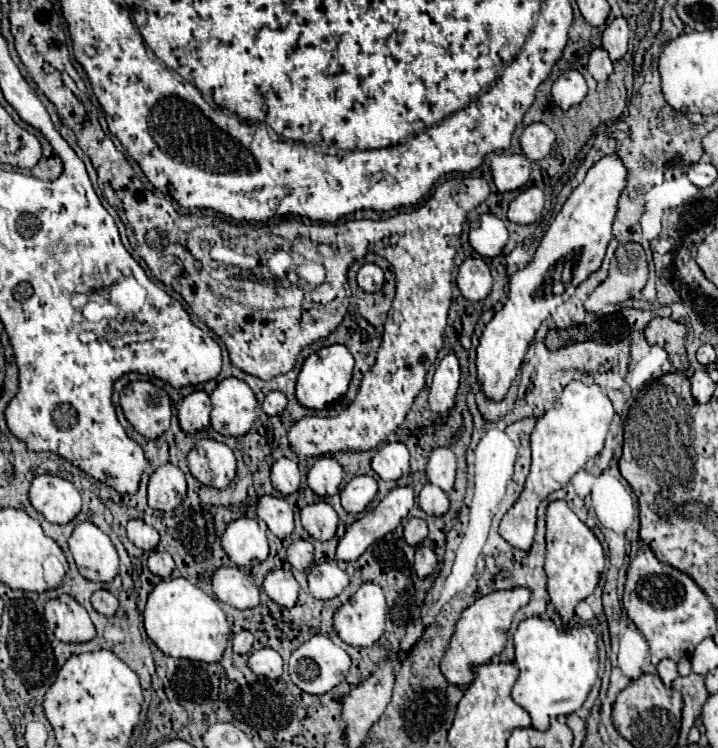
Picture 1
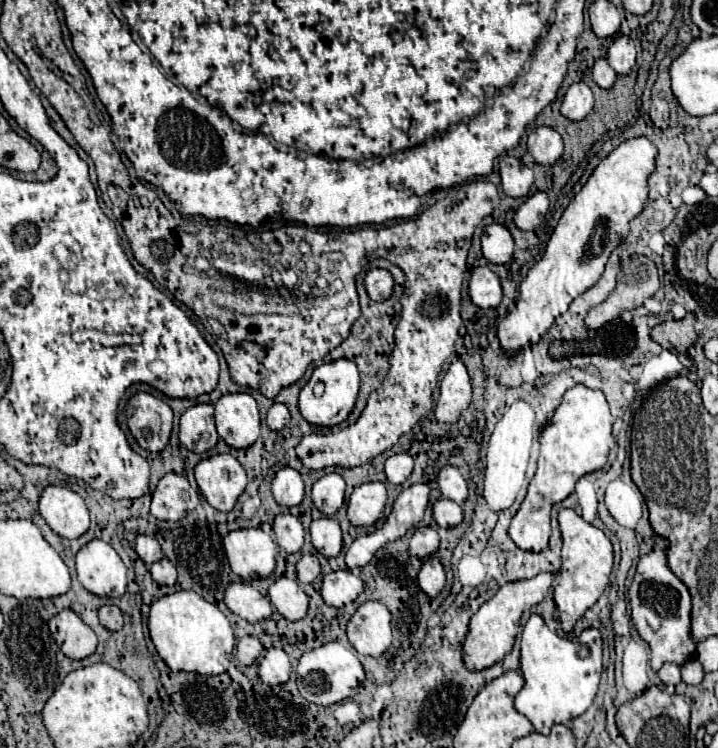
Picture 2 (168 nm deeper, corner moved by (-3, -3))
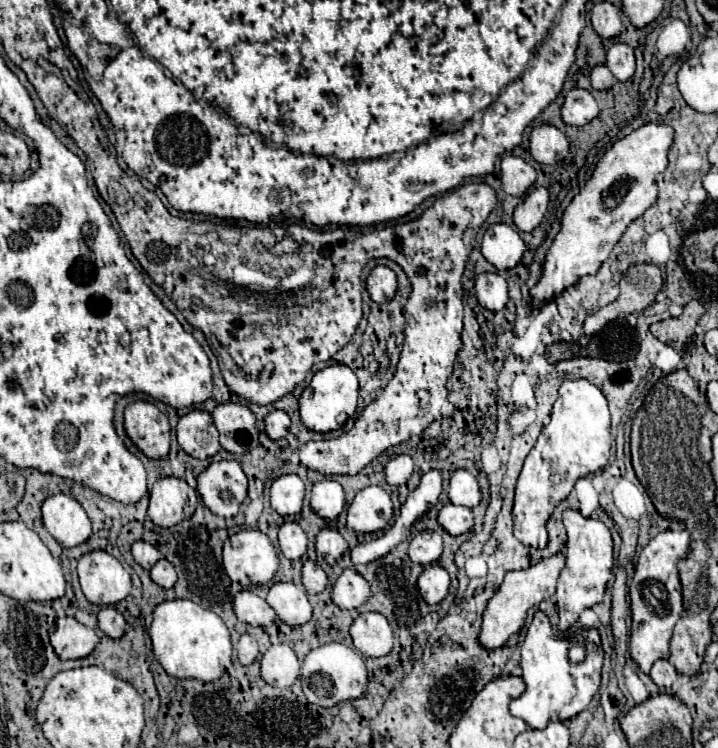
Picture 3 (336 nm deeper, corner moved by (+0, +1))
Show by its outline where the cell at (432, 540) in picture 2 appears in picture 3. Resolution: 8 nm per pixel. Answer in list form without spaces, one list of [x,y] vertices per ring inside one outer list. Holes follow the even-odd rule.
[[[424,530],[424,532],[416,534],[410,540],[408,554],[410,554],[412,562],[418,562],[422,566],[434,564],[442,554],[442,536],[434,530]]]

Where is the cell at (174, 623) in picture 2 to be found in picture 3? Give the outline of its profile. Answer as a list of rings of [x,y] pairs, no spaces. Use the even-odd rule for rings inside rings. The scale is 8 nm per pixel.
[[[164,600],[152,612],[152,626],[148,630],[152,638],[152,650],[162,668],[176,678],[196,678],[212,682],[220,678],[230,662],[232,642],[230,630],[224,620],[212,610],[202,608],[192,600]]]

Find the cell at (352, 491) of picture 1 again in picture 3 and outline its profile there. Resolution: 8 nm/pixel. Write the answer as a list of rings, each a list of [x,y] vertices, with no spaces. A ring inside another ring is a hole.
[[[368,486],[356,492],[348,506],[348,528],[354,532],[376,532],[388,526],[392,518],[392,500],[380,486]]]

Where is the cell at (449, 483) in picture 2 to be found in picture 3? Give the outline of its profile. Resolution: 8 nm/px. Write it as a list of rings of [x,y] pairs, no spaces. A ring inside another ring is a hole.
[[[454,470],[452,476],[450,476],[448,498],[450,498],[450,502],[462,504],[462,506],[468,506],[468,508],[478,506],[482,494],[480,494],[476,478],[468,470]]]

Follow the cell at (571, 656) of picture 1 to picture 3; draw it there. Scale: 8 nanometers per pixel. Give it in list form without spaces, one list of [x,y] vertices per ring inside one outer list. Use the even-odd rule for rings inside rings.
[[[536,610],[532,624],[528,626],[526,638],[522,642],[522,678],[526,682],[526,690],[520,698],[512,700],[510,712],[522,718],[530,728],[546,728],[552,720],[568,720],[582,712],[600,686],[600,670],[602,670],[602,652],[592,648],[586,652],[586,660],[580,664],[572,664],[568,660],[570,642],[558,638],[544,612]]]

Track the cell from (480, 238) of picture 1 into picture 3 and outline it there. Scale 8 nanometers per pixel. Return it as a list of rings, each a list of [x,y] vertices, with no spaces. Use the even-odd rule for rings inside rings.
[[[494,224],[486,230],[482,238],[482,254],[484,258],[494,264],[498,270],[514,268],[526,246],[516,230],[512,230],[508,224]]]

